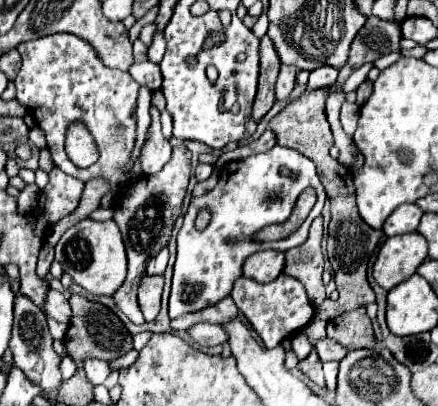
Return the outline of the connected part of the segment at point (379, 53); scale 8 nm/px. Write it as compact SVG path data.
M369 17L363 29L357 33L357 37L351 43L349 61L345 67L339 69L337 85L343 85L349 73L353 73L359 65L367 61L375 61L393 51L399 51L401 47L399 41L401 41L401 31L395 21L383 21L379 17Z

